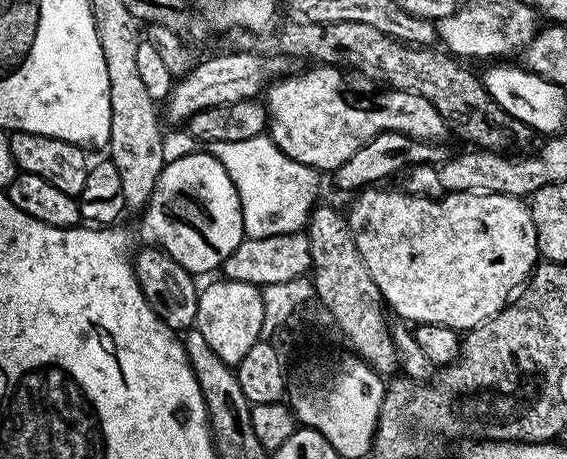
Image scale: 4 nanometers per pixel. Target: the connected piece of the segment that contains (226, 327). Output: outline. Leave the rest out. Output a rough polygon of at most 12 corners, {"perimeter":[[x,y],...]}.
{"perimeter":[[217,279],[195,328],[234,367],[260,339],[259,286]]}

